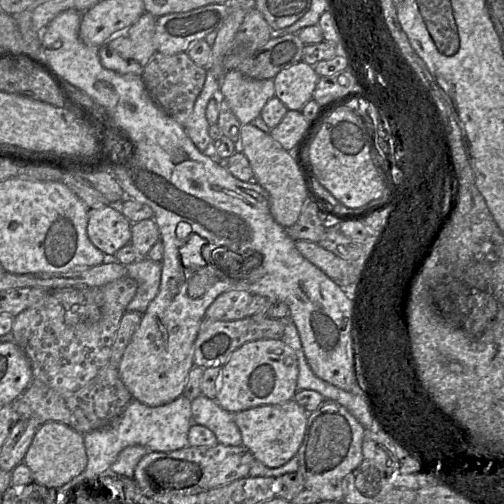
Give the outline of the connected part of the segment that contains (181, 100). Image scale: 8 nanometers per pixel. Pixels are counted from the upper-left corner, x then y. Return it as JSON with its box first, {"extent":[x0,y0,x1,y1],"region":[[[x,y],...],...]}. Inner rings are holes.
{"extent":[142,52,207,126],"region":[[[155,52],[144,67],[142,79],[154,102],[182,126],[191,115],[196,99],[201,93],[207,76],[207,68],[196,65],[187,52],[166,55]]]}

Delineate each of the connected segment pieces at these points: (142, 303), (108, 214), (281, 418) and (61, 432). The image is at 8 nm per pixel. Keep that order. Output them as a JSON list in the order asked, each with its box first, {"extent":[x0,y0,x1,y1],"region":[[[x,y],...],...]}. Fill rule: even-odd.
[{"extent":[126,257,162,314],"region":[[[141,257],[126,265],[127,277],[137,282],[137,291],[127,305],[127,311],[137,311],[144,314],[149,303],[157,296],[162,275],[162,262]]]},{"extent":[87,204,132,255],"region":[[[107,204],[88,210],[87,235],[95,247],[115,255],[132,238],[132,223],[120,212],[119,206]]]},{"extent":[234,400,309,468],"region":[[[294,400],[281,404],[267,404],[234,413],[234,420],[245,446],[256,460],[270,468],[277,468],[293,458],[304,439],[309,412]]]},{"extent":[23,421,87,489],"region":[[[48,421],[38,428],[23,462],[31,470],[36,483],[48,489],[60,488],[80,475],[87,466],[84,435],[64,423]]]}]

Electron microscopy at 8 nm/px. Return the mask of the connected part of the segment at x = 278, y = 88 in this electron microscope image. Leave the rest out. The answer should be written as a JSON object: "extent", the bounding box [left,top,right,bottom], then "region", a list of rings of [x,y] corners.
{"extent":[273,61,319,111],"region":[[[303,61],[281,70],[273,79],[275,96],[288,110],[301,111],[313,98],[319,76],[314,67]]]}

